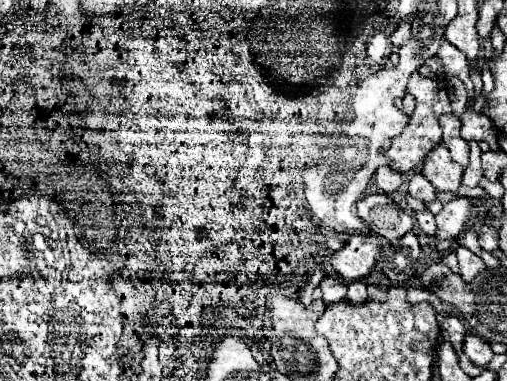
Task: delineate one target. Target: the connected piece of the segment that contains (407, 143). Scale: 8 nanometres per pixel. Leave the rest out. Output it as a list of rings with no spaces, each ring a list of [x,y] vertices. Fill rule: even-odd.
[[[414,71],[410,77],[410,83],[406,87],[406,93],[414,95],[416,109],[414,109],[412,117],[408,116],[406,131],[402,135],[398,135],[392,141],[392,145],[384,151],[384,155],[390,159],[390,169],[396,173],[416,171],[415,166],[421,164],[434,145],[438,145],[442,141],[442,128],[439,124],[440,115],[452,113],[450,95],[448,95],[448,87],[446,87],[444,79],[430,79],[430,77],[424,77],[418,71]]]

